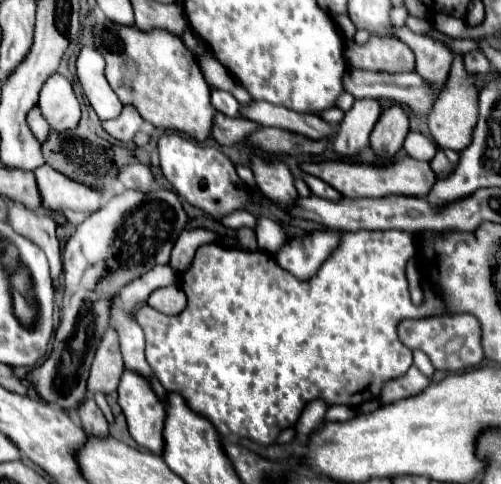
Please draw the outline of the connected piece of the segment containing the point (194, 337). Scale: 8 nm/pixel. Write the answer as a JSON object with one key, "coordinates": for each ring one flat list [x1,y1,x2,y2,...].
{"coordinates":[[356,231,356,233,340,233,338,247,330,253,330,257,324,261,324,265,320,267,320,271,318,271,310,281,298,281,294,275,290,275,288,271,284,271,284,269,276,263,276,259,274,259,270,253,266,253,266,251,246,251,246,249,226,247,226,245,222,245,222,243,208,243,208,245,202,245,202,247,196,251,196,257,194,257,190,269,184,271,184,275,182,275,182,289,184,289,186,295,188,295,188,305,186,305,186,309,184,309,182,313,178,313,178,315,164,315,164,313,152,309,150,305,142,305,142,307,136,311,136,321,138,321,138,325,142,327,142,331,144,331,144,335,146,335,146,359,148,359,148,365,152,367,152,371,156,373,156,379,164,385,166,391,178,391,178,393,182,393,182,397,186,399,186,403,188,403,194,411,198,411,198,413,202,413,204,417,208,417,208,419,214,423,214,427,218,429,218,433,220,433,224,439,230,439,230,441,232,441,232,439,244,439,244,437,246,437,246,439,252,439,252,441,256,441,256,443,262,443,262,445,270,445,270,443,274,443,274,439,278,437,278,433,280,433,282,429,292,427,292,425,298,421,298,417,300,417,300,413,302,413,302,409,304,409,304,405,306,405,308,401,322,397,328,405,342,403,342,405,356,407,356,405,352,405,352,403,354,403,354,395,356,395,358,391,366,389,370,383,378,383,378,389,380,389,382,383,386,383,388,379,392,379,392,377,402,377,402,373,408,371,408,367,412,365,412,351,410,351,406,345,402,345,400,339,398,339,398,335,396,335,396,327,398,327,400,319,402,319,402,317,418,317,418,319,422,319,422,317,436,317,436,315,444,315,444,313,446,313,446,311,444,311,444,301,442,301,440,293,436,293,436,291,438,291,436,287,424,287,424,297,426,297,424,305,420,305,420,307,414,307,414,305,412,305,410,293,408,293,408,279,404,277,404,273,406,273,408,261,410,261,412,255,414,255,414,249,416,249,414,235,408,233,408,231,384,231,384,233,376,233,376,231]]}

